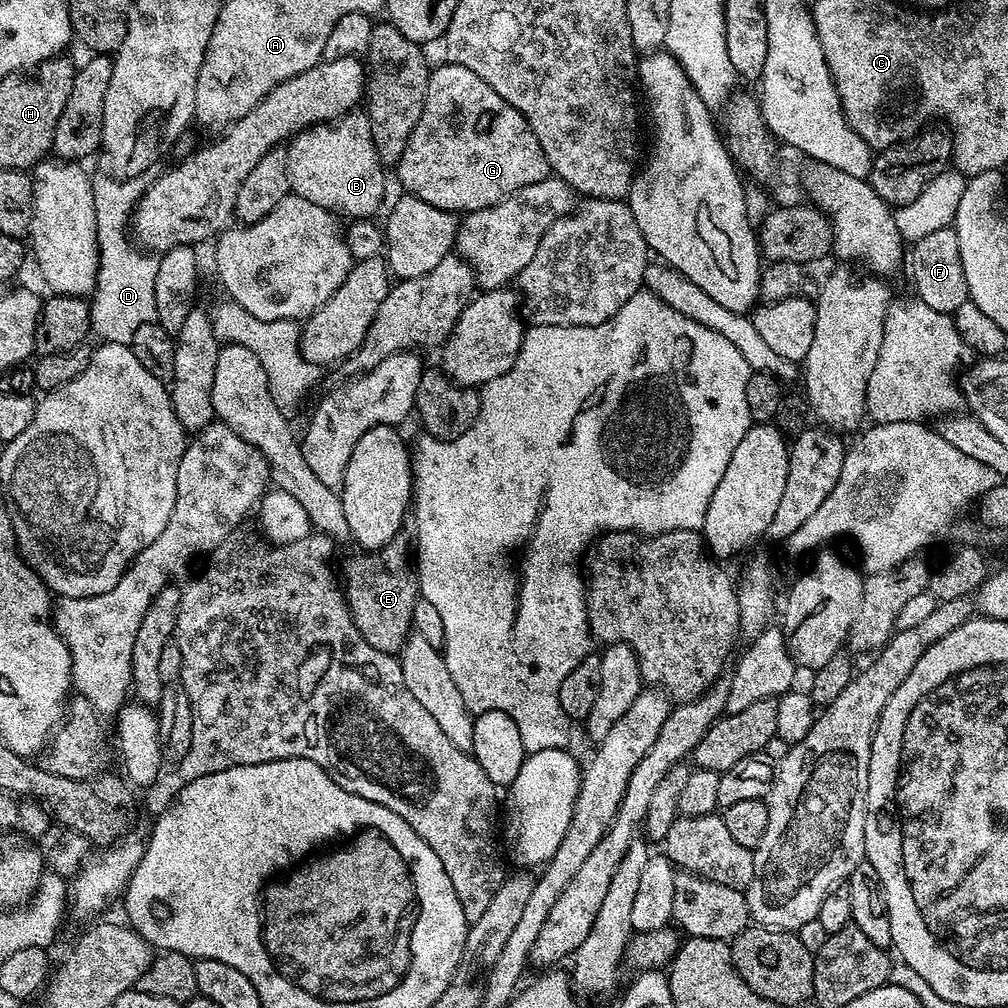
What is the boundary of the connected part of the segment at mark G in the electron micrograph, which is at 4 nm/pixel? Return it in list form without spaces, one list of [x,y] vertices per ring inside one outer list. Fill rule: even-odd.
[[[451,62],[443,63],[437,68],[435,65],[429,71],[422,118],[418,118],[418,126],[414,126],[414,134],[410,134],[410,142],[406,146],[402,158],[394,166],[394,172],[400,179],[401,186],[404,187],[403,191],[409,196],[422,198],[422,202],[430,202],[430,206],[438,206],[457,214],[467,214],[482,210],[484,207],[494,207],[496,203],[502,202],[507,196],[522,190],[523,187],[530,186],[531,183],[542,182],[548,178],[550,169],[546,162],[546,154],[542,154],[542,146],[538,146],[538,138],[534,134],[534,130],[530,130],[524,115],[518,110],[514,110],[514,106],[510,106],[510,102],[506,102],[506,98],[502,98],[502,94],[495,92],[485,80],[478,78],[478,74],[474,74],[474,70],[466,70],[466,66],[458,66]]]

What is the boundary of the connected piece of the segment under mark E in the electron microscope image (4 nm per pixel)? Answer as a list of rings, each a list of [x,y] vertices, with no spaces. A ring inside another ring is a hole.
[[[408,526],[402,527],[398,530],[398,534],[394,534],[394,538],[390,538],[390,542],[386,542],[386,546],[360,554],[364,556],[354,557],[345,566],[344,576],[342,572],[344,583],[342,591],[344,599],[348,601],[350,614],[354,618],[354,626],[358,626],[362,638],[366,642],[370,642],[370,646],[389,654],[399,653],[405,642],[408,641],[409,635],[413,631],[412,615],[414,614],[414,606],[416,601],[421,599],[420,583],[416,581],[416,573],[410,563],[409,553],[413,551],[413,548],[413,529]]]

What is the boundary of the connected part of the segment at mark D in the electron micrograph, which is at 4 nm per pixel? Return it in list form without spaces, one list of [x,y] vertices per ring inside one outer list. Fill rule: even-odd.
[[[152,162],[145,167],[142,174],[129,180],[122,180],[111,174],[92,176],[96,237],[100,246],[96,290],[90,297],[92,332],[100,335],[99,339],[105,344],[131,345],[138,326],[146,326],[156,319],[157,261],[134,247],[130,239],[130,223],[142,194],[146,194],[146,190],[159,178],[161,171],[161,165]]]

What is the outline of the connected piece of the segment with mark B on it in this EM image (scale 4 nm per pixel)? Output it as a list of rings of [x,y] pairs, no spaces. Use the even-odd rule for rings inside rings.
[[[353,110],[327,124],[314,124],[293,136],[286,144],[290,166],[290,189],[295,195],[322,206],[333,214],[345,212],[348,218],[372,218],[384,200],[385,165],[374,150],[368,113]]]

